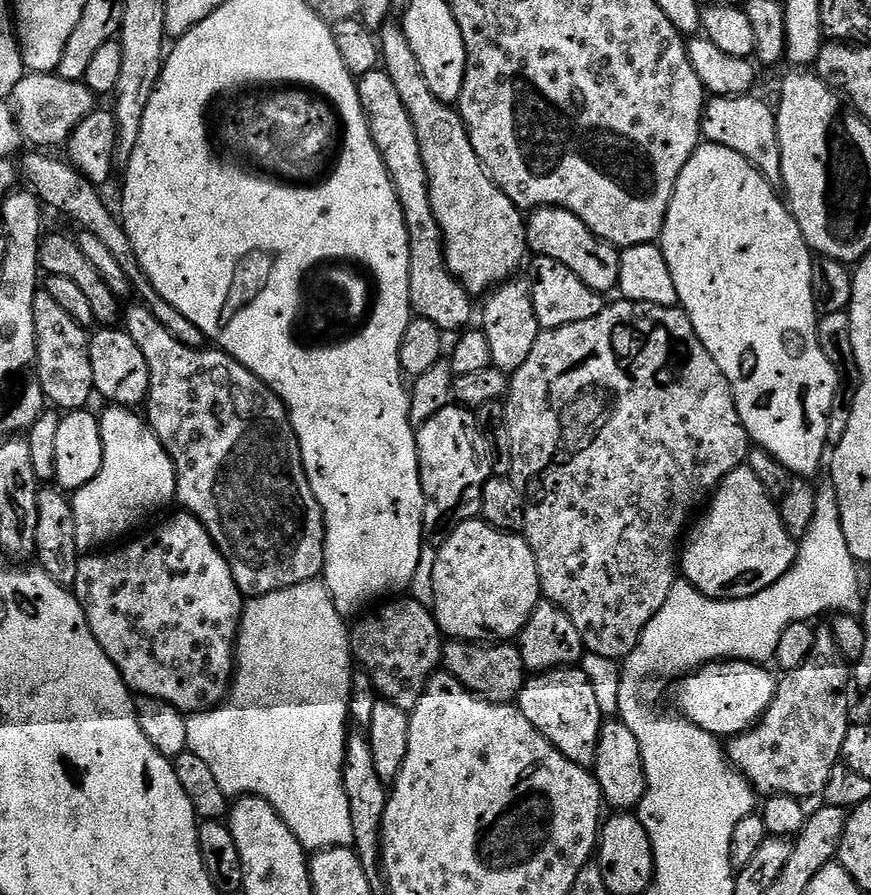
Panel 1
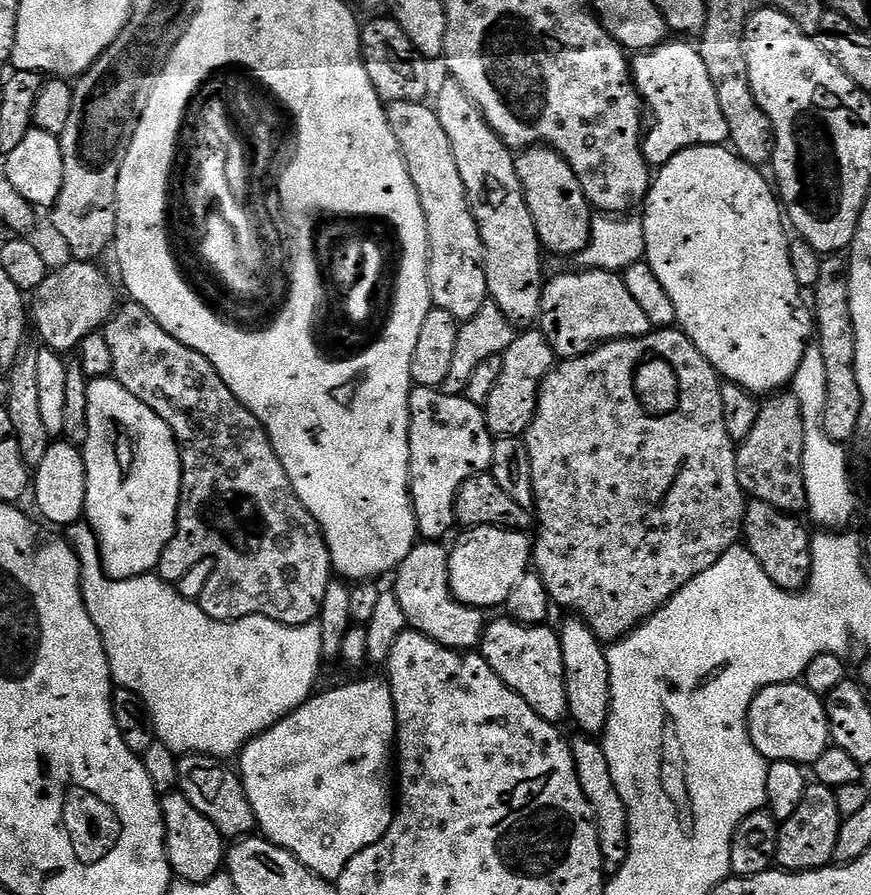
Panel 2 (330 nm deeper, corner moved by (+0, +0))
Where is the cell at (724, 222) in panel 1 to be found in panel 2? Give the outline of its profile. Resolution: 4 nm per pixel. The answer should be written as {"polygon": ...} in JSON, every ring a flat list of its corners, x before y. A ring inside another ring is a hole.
{"polygon":[[703,144,697,148,687,148,670,162,659,165,652,184,648,188,648,196,642,205,642,223,644,226,644,254,650,270,654,270,658,282,662,282,666,294,670,294,670,302,674,302,676,311,676,324,698,346,700,353,712,364,712,369,718,373,727,383,742,386,753,394,776,394,787,389,791,385,802,362,803,354,810,345,810,337,814,332,814,316,804,305,802,289,794,278,794,270,790,270,790,254,788,245,790,236,784,233,786,229,786,216,782,211,781,201,774,191,773,185,763,176,761,169,755,164,747,164,743,158,737,156,735,151,728,146,715,144]]}

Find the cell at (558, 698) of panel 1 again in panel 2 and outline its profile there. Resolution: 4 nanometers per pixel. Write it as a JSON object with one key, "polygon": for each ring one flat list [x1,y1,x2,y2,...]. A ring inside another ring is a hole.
{"polygon":[[501,618,487,625,478,649,484,661,546,722,560,726,569,719,566,698,566,674,562,662,562,646,555,627,538,624,519,624,517,620]]}

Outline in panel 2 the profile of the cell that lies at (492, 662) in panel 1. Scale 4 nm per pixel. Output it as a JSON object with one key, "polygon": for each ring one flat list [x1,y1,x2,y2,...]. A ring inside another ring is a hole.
{"polygon":[[420,542,410,550,410,554,406,554,406,558,394,573,396,600,411,631,420,632,442,646,455,648,457,652,476,650,479,649,480,639,484,636,485,613,481,609,463,604,452,595,452,587,448,584,449,549,443,548,444,546,440,542]]}

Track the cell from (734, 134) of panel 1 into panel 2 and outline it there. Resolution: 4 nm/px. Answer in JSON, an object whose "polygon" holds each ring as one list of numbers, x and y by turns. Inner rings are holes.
{"polygon":[[669,38,648,52,641,52,631,61,632,75,640,95,650,113,650,123,644,134,644,156,649,165,659,166,670,162,674,154,703,144,723,145,728,140,726,114,722,114,722,102,718,102,718,90,702,62,702,54,695,43,684,38]]}

